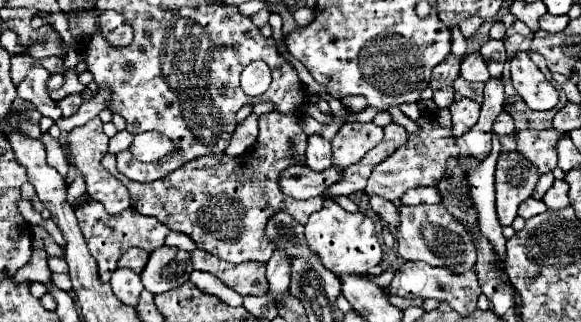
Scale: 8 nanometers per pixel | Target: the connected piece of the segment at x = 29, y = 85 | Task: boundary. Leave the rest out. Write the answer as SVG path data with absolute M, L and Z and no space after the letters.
M32 67L26 75L26 79L16 87L18 97L24 101L30 101L42 115L50 117L50 119L60 119L62 113L58 109L58 105L50 99L48 91L46 91L46 79L50 77L50 73L42 67Z

